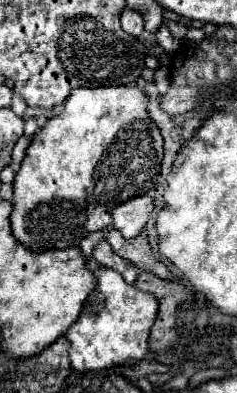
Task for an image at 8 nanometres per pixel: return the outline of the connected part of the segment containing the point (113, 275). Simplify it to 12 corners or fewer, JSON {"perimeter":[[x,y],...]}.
{"perimeter":[[116,271],[64,335],[72,369],[150,357],[152,295]]}

